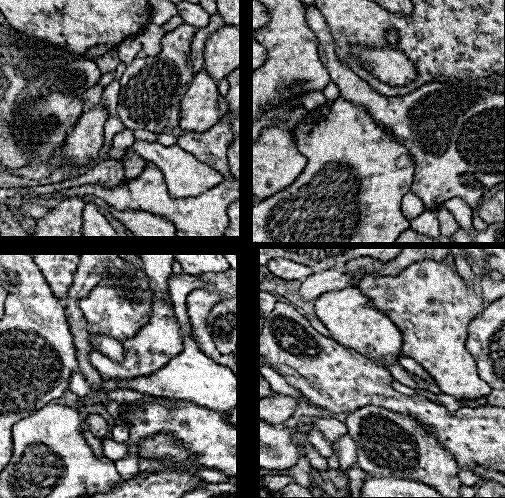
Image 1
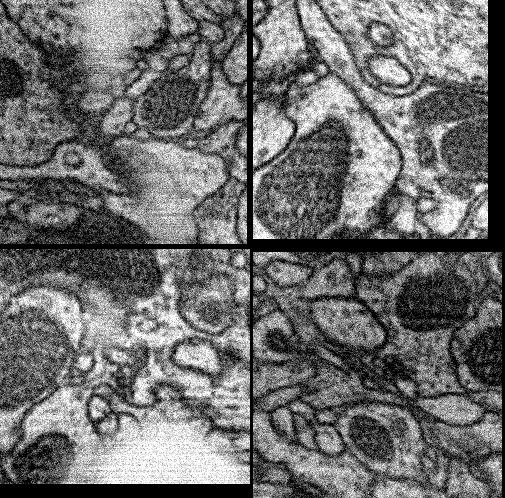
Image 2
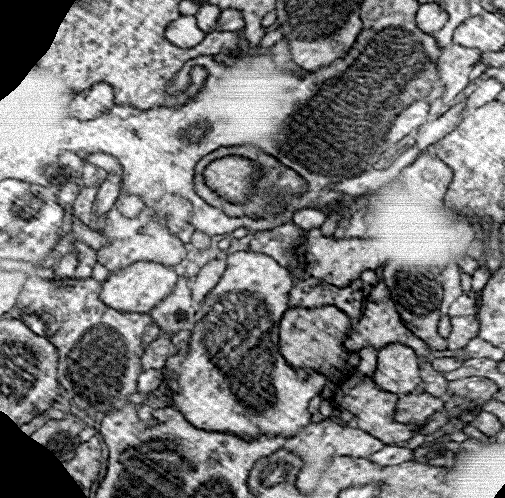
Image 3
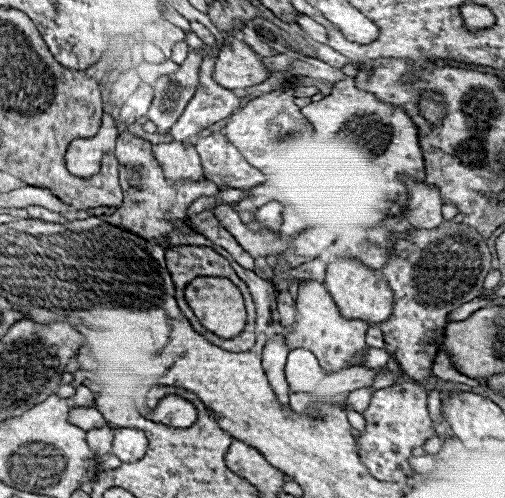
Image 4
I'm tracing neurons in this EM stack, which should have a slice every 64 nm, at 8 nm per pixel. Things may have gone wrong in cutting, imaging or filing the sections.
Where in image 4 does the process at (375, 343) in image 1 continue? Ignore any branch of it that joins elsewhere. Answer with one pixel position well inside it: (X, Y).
(358, 292)

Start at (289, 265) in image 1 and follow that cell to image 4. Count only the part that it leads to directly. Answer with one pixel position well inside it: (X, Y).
(310, 243)

